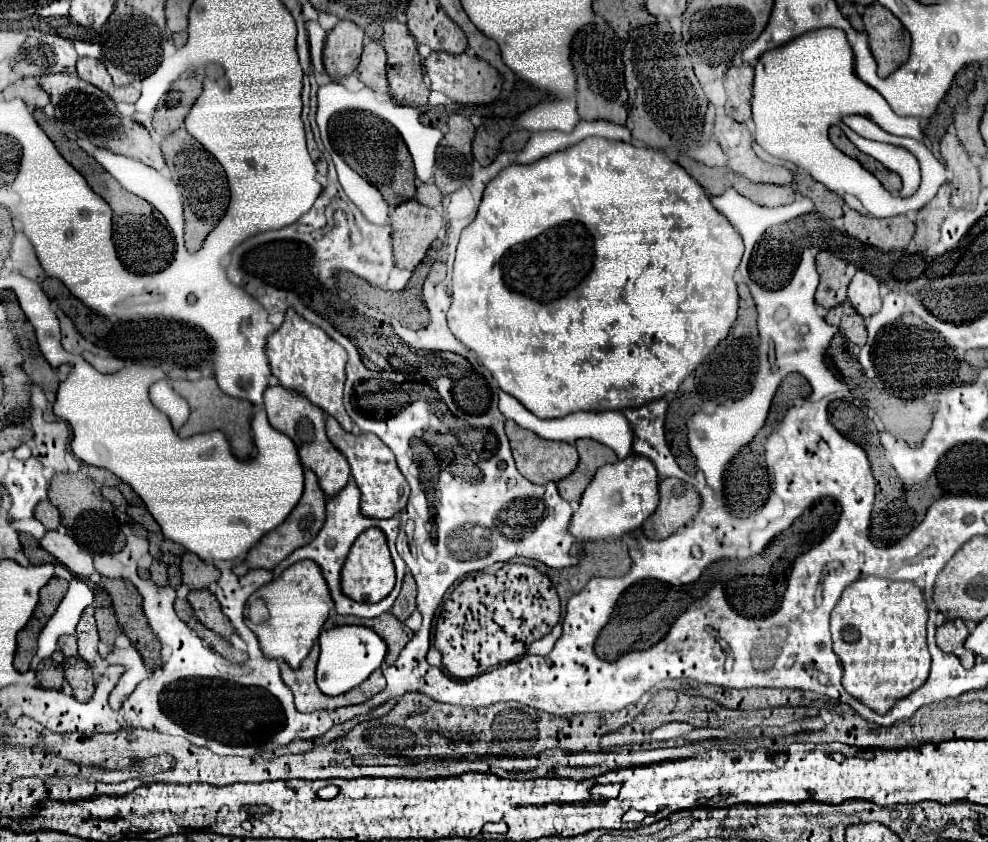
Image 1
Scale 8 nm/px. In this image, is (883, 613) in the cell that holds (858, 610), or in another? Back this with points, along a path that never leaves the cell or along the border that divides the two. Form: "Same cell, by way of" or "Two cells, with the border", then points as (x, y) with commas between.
Same cell, by way of (870, 614)

